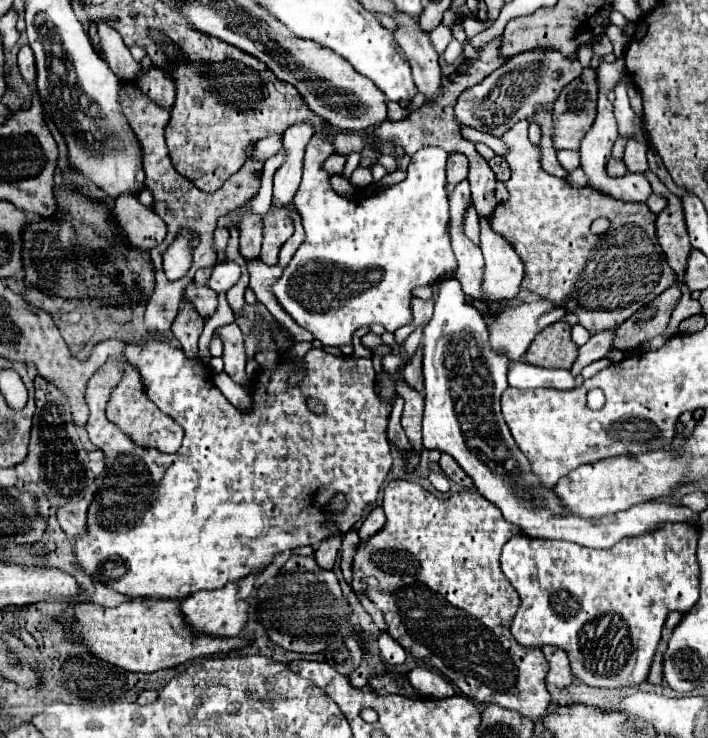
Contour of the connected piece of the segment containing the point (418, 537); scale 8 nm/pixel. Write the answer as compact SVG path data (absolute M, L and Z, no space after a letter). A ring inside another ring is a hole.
M392 481L386 485L384 511L386 527L368 543L360 543L354 555L352 589L368 595L378 605L392 639L416 659L430 659L430 667L440 671L466 697L480 703L496 703L532 721L540 721L552 701L544 683L548 661L542 649L524 647L512 637L510 623L520 605L520 597L500 569L500 551L512 537L512 525L496 505L476 491L462 491L448 499L438 499L410 481Z

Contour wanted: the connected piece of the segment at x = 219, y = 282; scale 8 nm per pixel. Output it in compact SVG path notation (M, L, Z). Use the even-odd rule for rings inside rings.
M232 261L224 263L224 265L216 265L212 271L212 277L208 279L208 287L214 289L216 293L228 291L234 283L238 283L240 279L240 267Z

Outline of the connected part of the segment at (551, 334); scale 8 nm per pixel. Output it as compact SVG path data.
M558 321L546 327L542 333L538 333L522 359L538 367L570 369L578 357L578 345L572 341L570 331L572 325L566 321Z

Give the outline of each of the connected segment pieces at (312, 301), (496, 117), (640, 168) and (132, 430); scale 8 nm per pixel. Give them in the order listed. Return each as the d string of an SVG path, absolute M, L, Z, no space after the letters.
M312 137L304 153L304 173L298 193L294 195L294 209L302 219L306 237L292 261L284 269L280 281L272 287L280 305L290 317L304 329L312 331L326 347L340 347L352 343L352 333L362 325L382 323L390 333L412 323L412 287L432 285L444 275L456 273L454 253L450 249L448 235L448 197L446 197L446 159L448 153L440 147L422 147L412 155L408 165L408 177L388 187L386 191L370 197L342 197L330 185L330 173L326 173L324 161L334 153L334 145L326 139Z
M530 51L512 57L498 73L492 73L482 83L460 93L454 105L454 117L460 125L470 125L478 131L502 137L520 119L534 115L536 105L554 103L560 91L582 75L582 65L576 59L566 59L558 51Z
M630 141L626 145L624 151L624 165L630 173L644 173L648 169L648 161L646 161L646 151L648 145L640 143L640 141Z
M126 365L126 371L124 371L124 377L122 381L118 383L118 387L112 391L112 397L108 401L108 407L106 407L106 415L108 419L118 425L120 429L124 429L132 439L134 443L138 445L144 445L144 447L154 447L162 453L176 453L182 445L182 437L184 437L184 429L172 421L172 417L164 415L146 395L144 395L144 389L142 389L142 381L140 381L140 375L138 371L132 367L132 365Z

